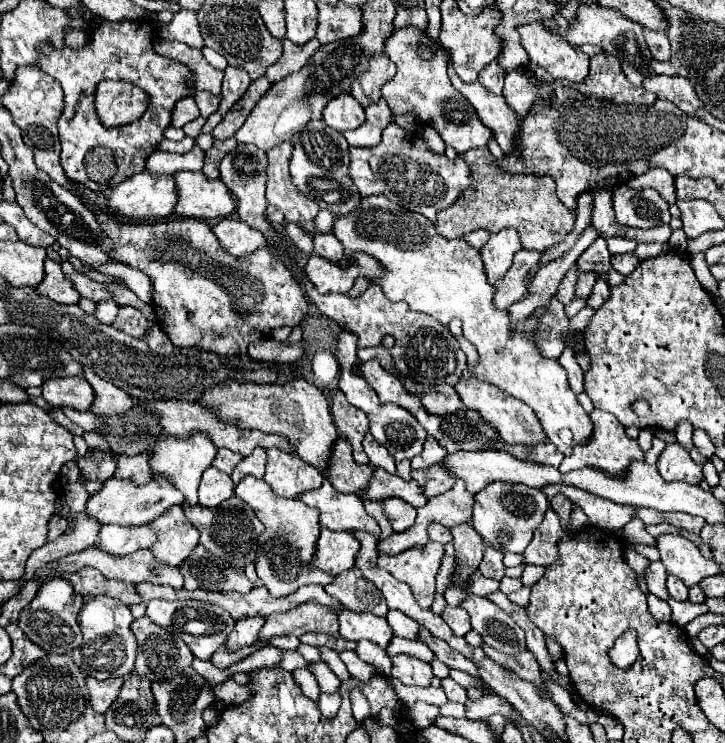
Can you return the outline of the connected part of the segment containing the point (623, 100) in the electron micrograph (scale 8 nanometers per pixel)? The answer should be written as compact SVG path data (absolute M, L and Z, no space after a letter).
M599 52L595 56L591 56L589 76L579 84L567 82L567 86L573 86L583 96L617 102L617 104L651 106L657 100L657 96L647 92L645 88L633 86L625 78L619 60L607 52Z

